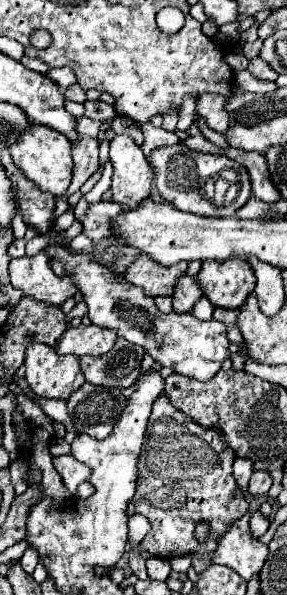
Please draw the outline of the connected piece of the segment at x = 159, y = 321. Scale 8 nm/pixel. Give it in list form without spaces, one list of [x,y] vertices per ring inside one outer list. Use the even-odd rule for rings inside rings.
[[[57,236],[49,242],[47,254],[51,254],[55,274],[71,274],[77,288],[81,288],[89,306],[91,322],[97,326],[113,328],[121,338],[143,346],[157,364],[167,366],[173,372],[191,376],[199,382],[207,382],[217,374],[223,360],[231,356],[227,328],[223,326],[223,322],[203,322],[191,314],[163,314],[155,306],[153,298],[145,296],[143,288],[117,280],[105,266],[93,262],[87,254],[71,254],[61,246]]]

